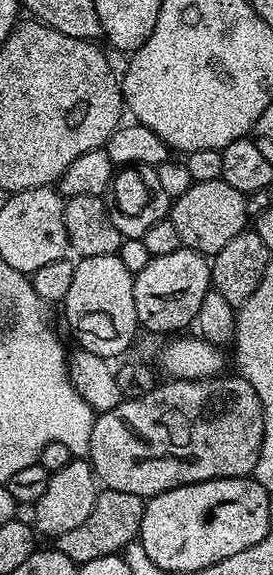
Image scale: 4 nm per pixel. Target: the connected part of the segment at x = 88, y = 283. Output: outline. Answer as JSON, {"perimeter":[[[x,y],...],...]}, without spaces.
{"perimeter":[[[118,254],[79,258],[75,262],[72,286],[68,288],[64,310],[66,323],[74,330],[77,346],[107,361],[125,356],[125,351],[134,343],[134,334],[140,331],[136,317],[134,276],[124,269],[124,261],[120,261]]]}

